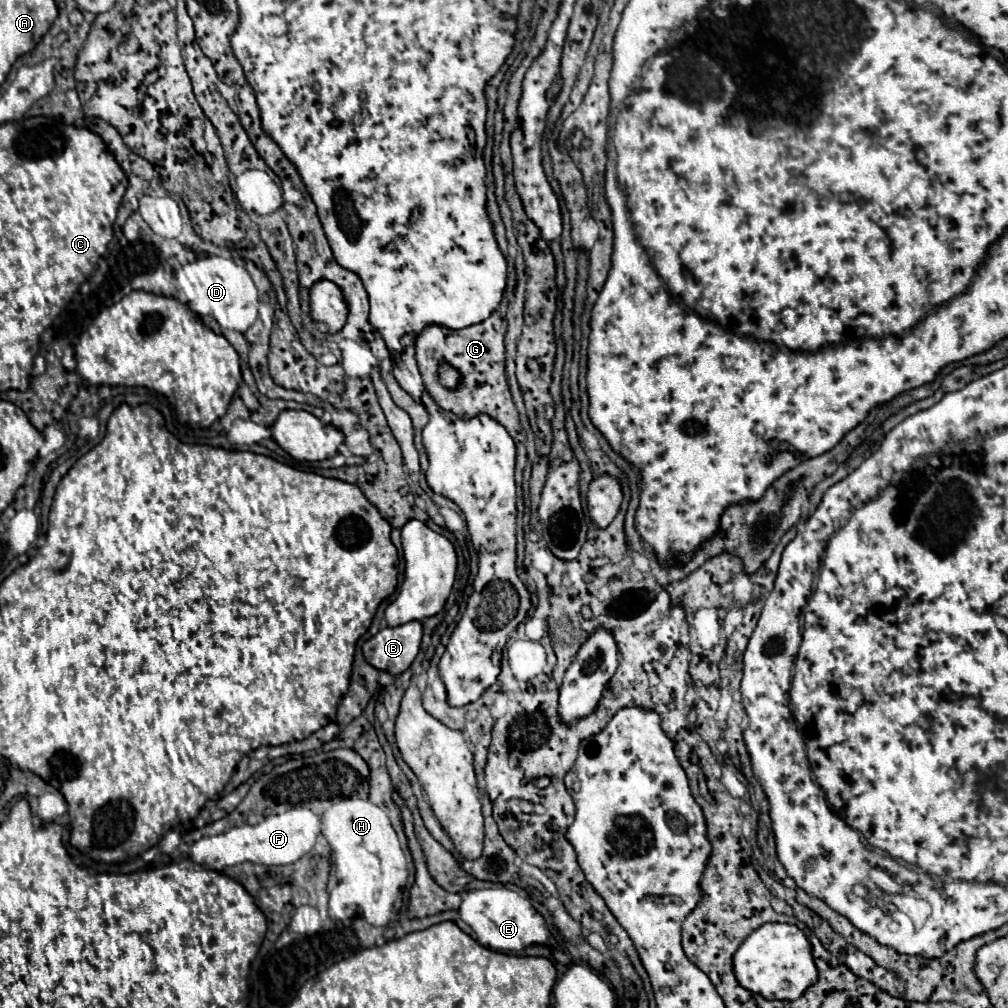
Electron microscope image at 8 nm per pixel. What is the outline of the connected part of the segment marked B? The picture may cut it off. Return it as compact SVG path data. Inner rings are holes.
M420 622L402 624L396 628L386 626L376 636L364 642L362 652L374 668L398 676L404 670L408 670L414 658L418 656L420 642L422 642Z

